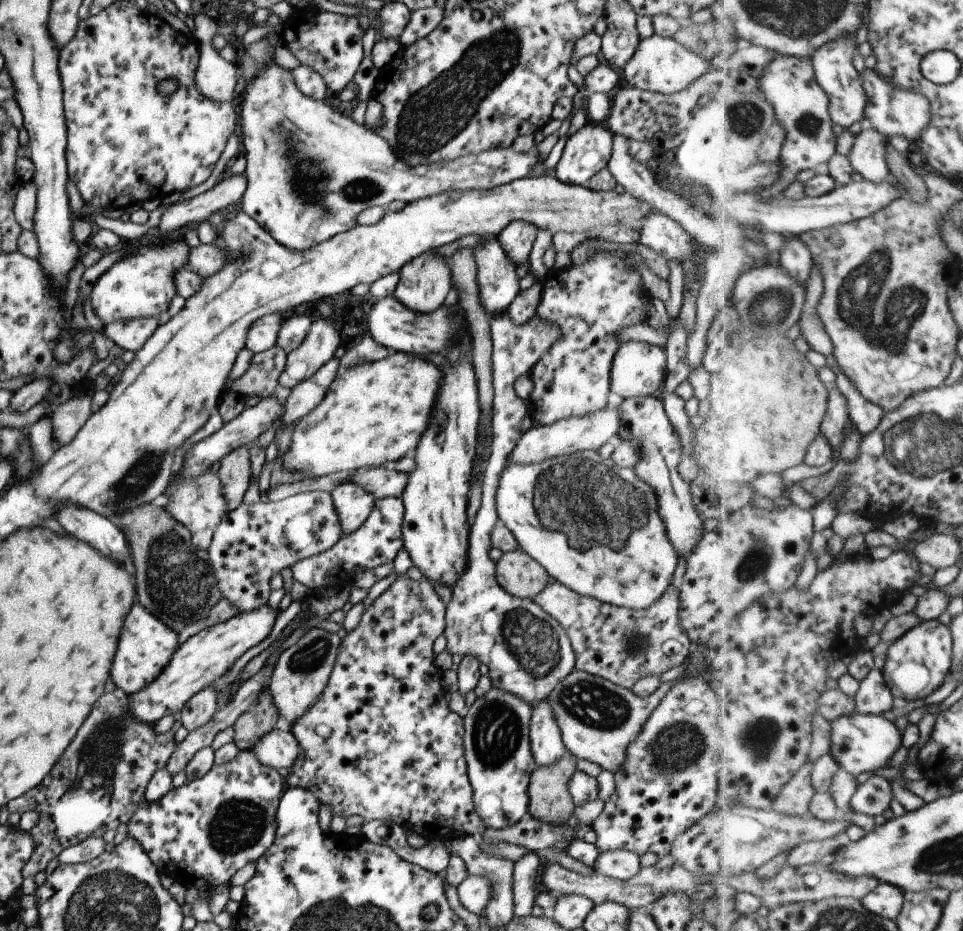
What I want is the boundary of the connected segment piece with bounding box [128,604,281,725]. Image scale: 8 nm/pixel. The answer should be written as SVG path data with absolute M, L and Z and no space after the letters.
M264 604L252 612L239 612L236 616L204 628L198 634L188 638L170 658L170 664L162 674L142 688L136 694L128 695L130 714L144 724L156 724L164 716L174 715L196 694L214 684L221 676L231 670L232 666L244 654L270 636L276 618L281 609Z

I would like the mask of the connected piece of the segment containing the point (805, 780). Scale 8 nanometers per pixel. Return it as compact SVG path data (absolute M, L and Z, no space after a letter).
M813 762L804 765L798 774L784 787L773 808L788 816L810 816L811 802L817 793L812 786Z

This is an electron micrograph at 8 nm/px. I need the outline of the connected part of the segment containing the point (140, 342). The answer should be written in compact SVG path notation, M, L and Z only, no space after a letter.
M158 317L102 322L102 330L122 350L140 350L158 328Z

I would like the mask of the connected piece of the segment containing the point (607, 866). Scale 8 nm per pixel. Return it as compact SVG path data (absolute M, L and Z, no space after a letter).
M630 850L598 851L598 858L593 866L596 872L618 880L630 880L641 868L639 856Z

